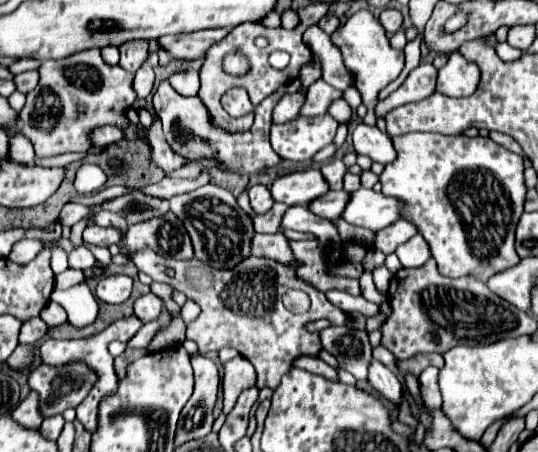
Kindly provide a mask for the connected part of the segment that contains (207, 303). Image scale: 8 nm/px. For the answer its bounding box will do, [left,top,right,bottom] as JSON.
[129,250,349,388]

